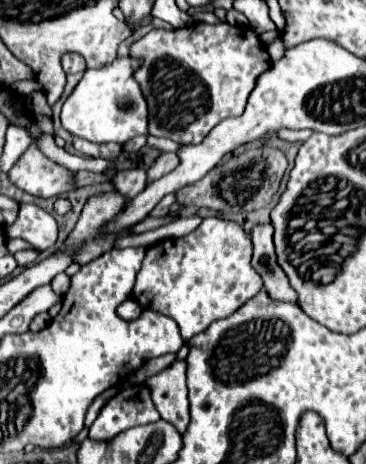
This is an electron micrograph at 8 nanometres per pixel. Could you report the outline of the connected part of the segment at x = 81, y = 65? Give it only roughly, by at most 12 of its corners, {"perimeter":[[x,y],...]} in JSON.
{"perimeter":[[68,52],[62,56],[66,74],[86,70],[80,54]]}

